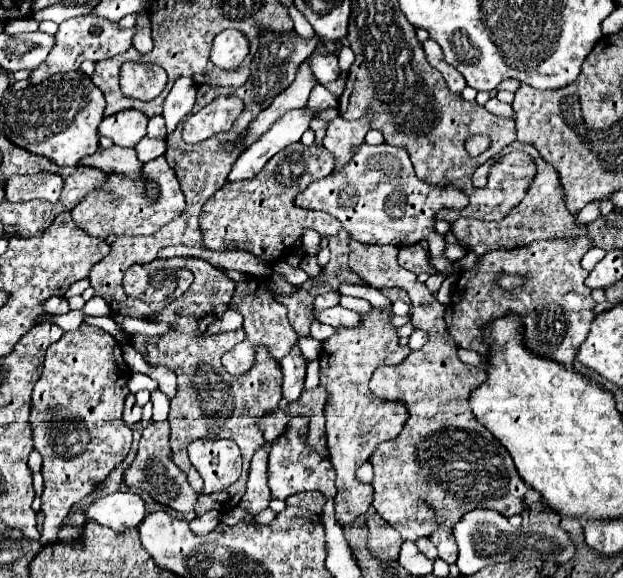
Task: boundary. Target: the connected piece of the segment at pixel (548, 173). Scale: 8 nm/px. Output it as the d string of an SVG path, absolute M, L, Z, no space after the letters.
M515 141L506 147L506 152L510 152L518 144L520 150L528 152L534 162L536 162L536 176L526 192L526 196L520 200L520 204L516 208L512 208L512 212L498 222L484 222L484 220L472 220L472 218L458 218L452 222L452 234L458 240L458 244L466 250L466 252L474 252L474 254L484 254L490 250L506 250L506 248L518 248L518 246L526 246L534 240L548 240L548 238L564 238L564 236L584 236L586 234L586 226L580 226L578 220L568 212L568 208L562 202L562 190L560 190L560 182L558 182L558 174L556 170L538 156L538 152L532 146Z

